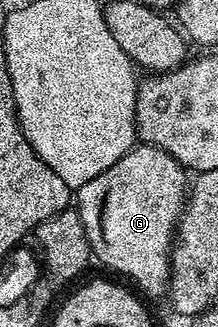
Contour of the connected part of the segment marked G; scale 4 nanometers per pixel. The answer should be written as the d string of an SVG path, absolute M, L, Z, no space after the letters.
M136 144L113 168L105 168L101 176L93 176L93 180L78 187L74 195L73 202L81 216L92 255L109 269L124 274L128 283L136 282L131 284L148 299L162 299L167 293L171 248L188 189L189 174L180 162L161 148Z

